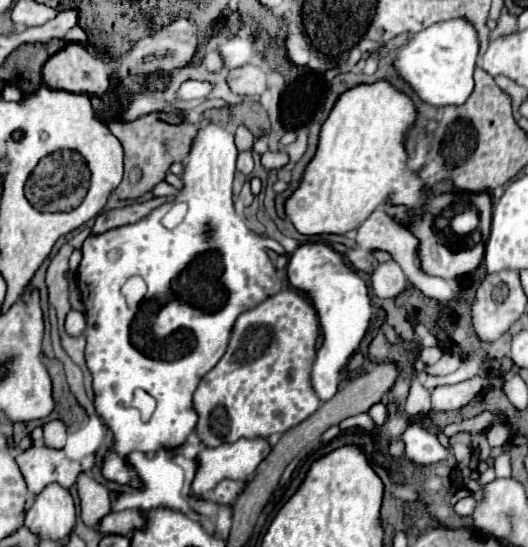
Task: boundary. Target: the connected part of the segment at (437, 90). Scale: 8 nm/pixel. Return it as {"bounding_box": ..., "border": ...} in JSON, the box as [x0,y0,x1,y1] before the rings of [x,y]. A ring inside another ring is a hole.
{"bounding_box":[391,19,479,107],"border":[[[449,19],[445,23],[435,23],[405,45],[395,49],[391,55],[397,73],[417,91],[417,95],[435,107],[461,105],[473,93],[473,71],[479,57],[479,37],[471,23],[465,19]]]}

